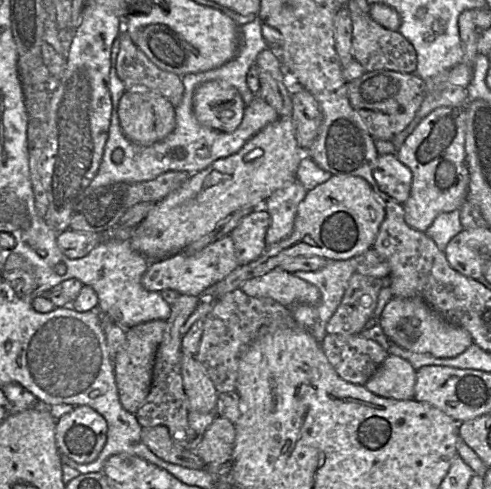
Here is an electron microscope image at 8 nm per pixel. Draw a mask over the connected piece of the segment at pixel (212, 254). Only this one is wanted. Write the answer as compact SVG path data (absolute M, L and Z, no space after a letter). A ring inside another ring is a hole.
M229 235L205 246L196 253L176 253L161 260L150 261L141 278L144 289L153 292L175 290L180 295L200 296L239 266L234 243Z

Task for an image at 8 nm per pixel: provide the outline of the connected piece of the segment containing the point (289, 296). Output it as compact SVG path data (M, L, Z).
M281 268L246 281L240 289L248 296L271 298L285 307L315 305L321 298L316 286Z

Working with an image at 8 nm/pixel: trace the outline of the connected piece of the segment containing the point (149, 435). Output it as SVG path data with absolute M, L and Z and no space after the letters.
M165 426L144 427L142 442L158 457L189 469L204 469L206 465L195 451L177 445Z

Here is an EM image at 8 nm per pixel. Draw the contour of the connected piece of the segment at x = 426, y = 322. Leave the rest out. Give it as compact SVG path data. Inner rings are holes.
M393 297L386 304L379 324L389 341L405 350L419 354L430 354L435 358L457 357L473 344L468 331L443 319L419 298Z

